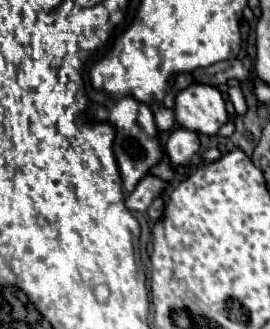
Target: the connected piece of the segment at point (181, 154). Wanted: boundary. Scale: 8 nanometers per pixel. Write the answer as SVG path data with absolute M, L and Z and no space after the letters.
M186 128L174 130L166 142L166 154L172 166L186 166L198 150L200 150L200 136Z

